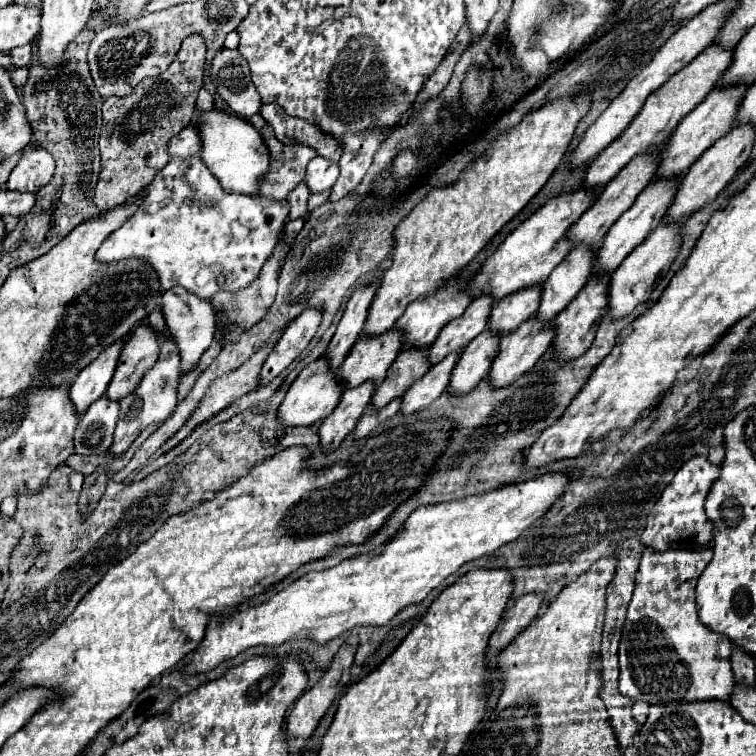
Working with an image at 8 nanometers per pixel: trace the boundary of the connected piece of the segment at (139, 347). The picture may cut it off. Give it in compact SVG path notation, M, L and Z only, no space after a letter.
M140 325L128 333L126 345L122 347L122 361L118 361L118 373L114 373L114 381L106 389L106 399L120 401L128 393L134 393L144 373L154 367L158 351L158 337L150 333L148 325Z

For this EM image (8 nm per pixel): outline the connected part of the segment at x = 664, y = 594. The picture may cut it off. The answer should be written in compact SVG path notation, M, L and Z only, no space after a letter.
M644 549L642 559L640 559L640 569L636 573L636 589L628 607L628 617L624 623L624 631L622 631L622 641L620 641L620 693L630 697L630 699L640 699L646 701L650 705L668 705L668 703L694 703L694 701L728 701L732 691L734 691L734 675L732 675L732 667L730 667L730 655L732 655L732 643L726 641L726 637L718 635L718 633L710 633L710 629L706 629L700 621L698 621L698 613L696 613L696 603L694 603L694 593L696 593L696 581L702 575L702 571L706 569L706 565L712 559L712 549L706 551L688 551L688 549L668 549L668 551L654 551L654 549Z

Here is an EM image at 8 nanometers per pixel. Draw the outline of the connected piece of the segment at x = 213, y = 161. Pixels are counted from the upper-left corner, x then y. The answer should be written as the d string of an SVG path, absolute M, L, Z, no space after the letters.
M210 109L198 117L200 121L200 137L202 137L202 159L208 169L218 177L220 185L226 191L242 193L242 195L258 195L258 179L268 171L270 155L266 153L266 145L260 133L242 117Z

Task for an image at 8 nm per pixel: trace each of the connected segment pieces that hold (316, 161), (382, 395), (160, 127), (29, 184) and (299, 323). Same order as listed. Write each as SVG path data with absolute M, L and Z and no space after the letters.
M314 157L306 169L306 185L310 187L312 193L330 191L334 181L338 179L338 173L340 173L338 163L332 163L324 157Z
M406 349L398 355L394 365L390 367L386 379L380 383L380 387L374 391L370 407L384 407L388 405L394 397L402 397L406 389L424 373L430 369L430 357L428 349Z
M186 37L172 65L158 77L144 79L128 97L104 101L104 135L100 139L102 171L96 185L94 203L100 213L130 203L160 173L158 165L170 161L168 143L196 115L196 97L202 87L206 45L202 37Z
M46 149L24 151L18 165L12 169L6 187L10 191L36 193L54 175L54 159Z
M308 309L284 329L280 341L274 345L272 353L266 357L266 363L260 369L260 387L276 379L308 347L320 321L322 313L318 313L318 309Z

